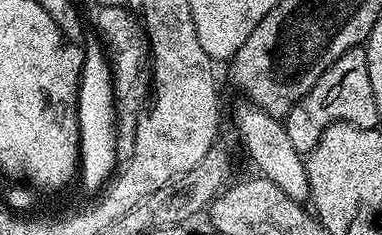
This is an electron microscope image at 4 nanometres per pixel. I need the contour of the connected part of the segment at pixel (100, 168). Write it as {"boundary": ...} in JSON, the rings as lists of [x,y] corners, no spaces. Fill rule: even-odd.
{"boundary":[[[90,35],[83,44],[82,69],[78,85],[78,179],[83,187],[93,193],[101,192],[110,181],[116,164],[116,103],[114,101],[114,78],[107,55],[97,36]]]}

